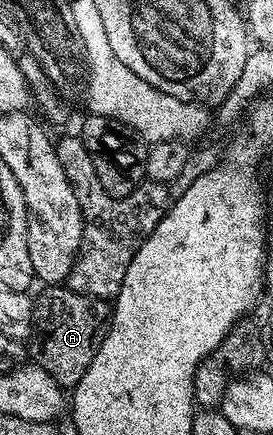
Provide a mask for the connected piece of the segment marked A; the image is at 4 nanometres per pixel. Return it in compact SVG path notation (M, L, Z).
M50 284L39 298L36 298L36 310L46 317L42 330L46 335L42 338L42 347L38 350L37 365L43 366L63 388L72 388L88 372L88 364L92 364L92 356L104 344L106 333L110 331L112 306L109 301L93 298L71 290L65 284Z

